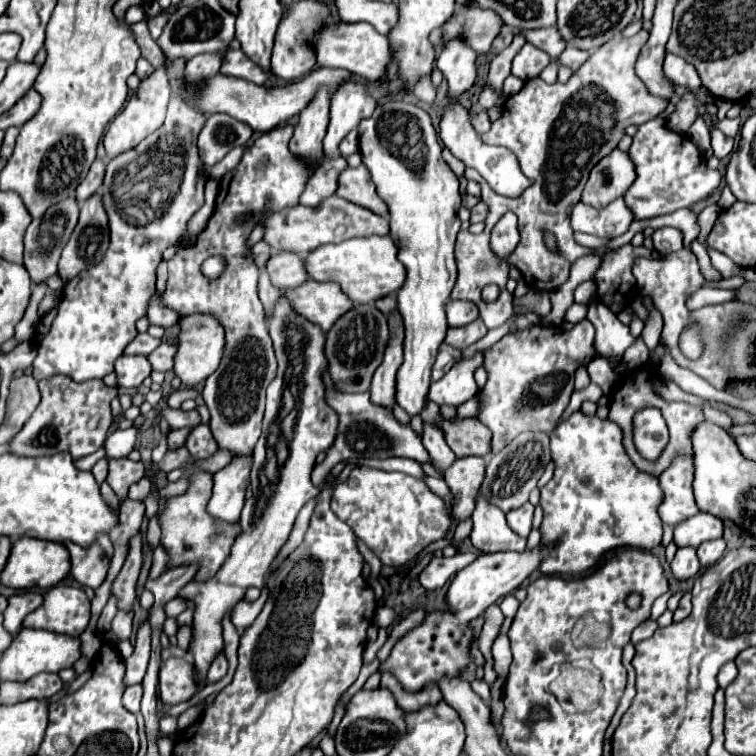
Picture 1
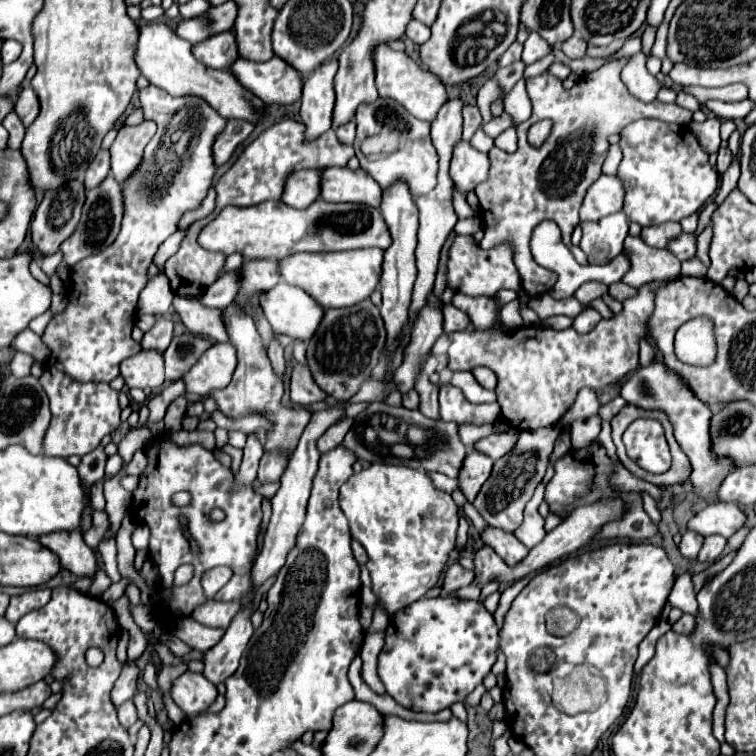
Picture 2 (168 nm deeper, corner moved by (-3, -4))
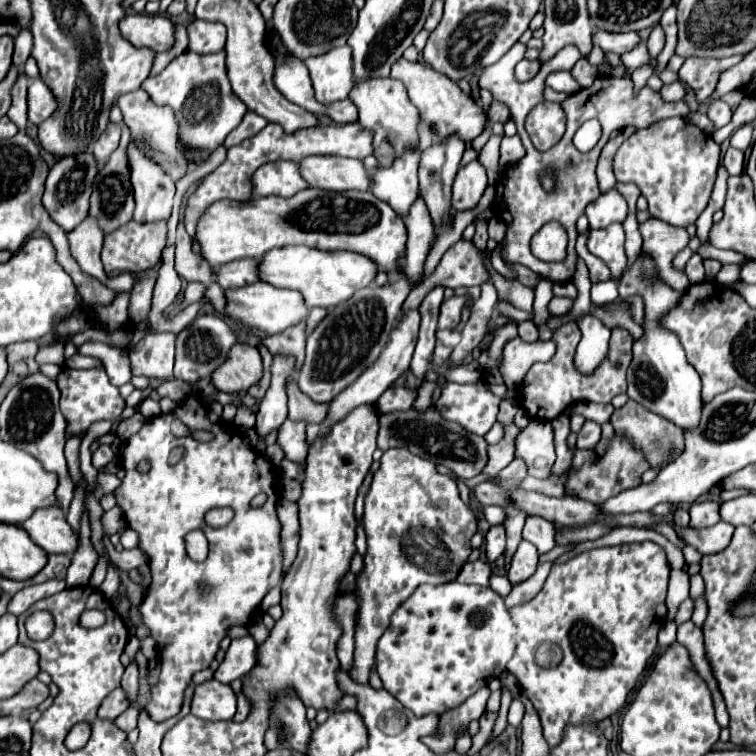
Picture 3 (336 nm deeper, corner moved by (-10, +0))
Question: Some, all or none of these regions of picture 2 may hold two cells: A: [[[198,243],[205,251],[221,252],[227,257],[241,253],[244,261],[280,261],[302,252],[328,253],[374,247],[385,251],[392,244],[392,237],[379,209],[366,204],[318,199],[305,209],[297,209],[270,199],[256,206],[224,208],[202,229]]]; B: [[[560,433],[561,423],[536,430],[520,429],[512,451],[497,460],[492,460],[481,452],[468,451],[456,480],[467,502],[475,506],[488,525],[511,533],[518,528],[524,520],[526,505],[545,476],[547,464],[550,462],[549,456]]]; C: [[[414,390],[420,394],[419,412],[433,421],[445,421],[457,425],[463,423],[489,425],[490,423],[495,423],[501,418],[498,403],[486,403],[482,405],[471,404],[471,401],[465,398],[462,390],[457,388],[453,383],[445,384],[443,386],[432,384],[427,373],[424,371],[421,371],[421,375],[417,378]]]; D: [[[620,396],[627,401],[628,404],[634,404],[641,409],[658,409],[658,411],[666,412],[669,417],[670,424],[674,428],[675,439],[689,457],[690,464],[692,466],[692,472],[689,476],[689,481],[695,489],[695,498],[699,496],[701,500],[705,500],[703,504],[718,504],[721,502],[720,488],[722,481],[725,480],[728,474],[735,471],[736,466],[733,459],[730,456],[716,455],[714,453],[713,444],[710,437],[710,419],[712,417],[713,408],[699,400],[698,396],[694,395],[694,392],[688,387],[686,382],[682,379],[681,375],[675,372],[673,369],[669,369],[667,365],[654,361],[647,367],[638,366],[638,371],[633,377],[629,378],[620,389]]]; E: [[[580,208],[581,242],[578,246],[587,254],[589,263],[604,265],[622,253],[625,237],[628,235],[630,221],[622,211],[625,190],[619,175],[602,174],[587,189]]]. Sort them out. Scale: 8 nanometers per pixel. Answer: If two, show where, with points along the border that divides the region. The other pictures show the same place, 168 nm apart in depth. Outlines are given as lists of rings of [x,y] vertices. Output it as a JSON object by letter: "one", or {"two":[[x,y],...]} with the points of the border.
{"A":"one","B":{"two":[[494,460],[490,474],[482,484],[472,503]]},"C":{"two":[[439,386],[437,403],[442,420]]},"D":"one","E":{"two":[[621,211],[605,215],[596,220],[584,220],[581,222]]}}

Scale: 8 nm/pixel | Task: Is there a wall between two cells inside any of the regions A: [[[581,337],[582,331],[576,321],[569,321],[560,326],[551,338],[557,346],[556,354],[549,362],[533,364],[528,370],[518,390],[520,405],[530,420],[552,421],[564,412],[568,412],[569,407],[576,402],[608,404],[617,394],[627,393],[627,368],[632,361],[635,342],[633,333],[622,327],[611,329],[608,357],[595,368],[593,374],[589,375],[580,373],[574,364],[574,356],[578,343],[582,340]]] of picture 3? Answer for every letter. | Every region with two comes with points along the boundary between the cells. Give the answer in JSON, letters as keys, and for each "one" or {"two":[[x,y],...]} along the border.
{"A":"one"}

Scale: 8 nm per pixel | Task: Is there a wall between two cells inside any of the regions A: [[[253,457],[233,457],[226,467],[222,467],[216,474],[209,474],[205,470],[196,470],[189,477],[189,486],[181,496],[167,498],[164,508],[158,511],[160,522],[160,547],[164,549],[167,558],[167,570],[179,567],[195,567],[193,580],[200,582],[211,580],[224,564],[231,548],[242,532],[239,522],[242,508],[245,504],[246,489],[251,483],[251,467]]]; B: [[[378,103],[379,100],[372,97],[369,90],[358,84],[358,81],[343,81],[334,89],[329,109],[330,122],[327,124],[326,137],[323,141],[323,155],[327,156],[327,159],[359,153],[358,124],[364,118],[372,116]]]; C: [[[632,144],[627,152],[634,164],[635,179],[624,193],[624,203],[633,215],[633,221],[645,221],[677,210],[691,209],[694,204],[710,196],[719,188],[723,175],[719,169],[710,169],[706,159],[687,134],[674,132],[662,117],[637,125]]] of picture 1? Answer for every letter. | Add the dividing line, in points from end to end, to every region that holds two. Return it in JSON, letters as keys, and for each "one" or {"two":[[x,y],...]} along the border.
{"A":{"two":[[213,475],[211,493],[206,504],[207,511],[211,515],[225,521],[238,521]]},"B":{"two":[[356,129],[353,128],[340,141],[337,146],[339,154]]},"C":"one"}

